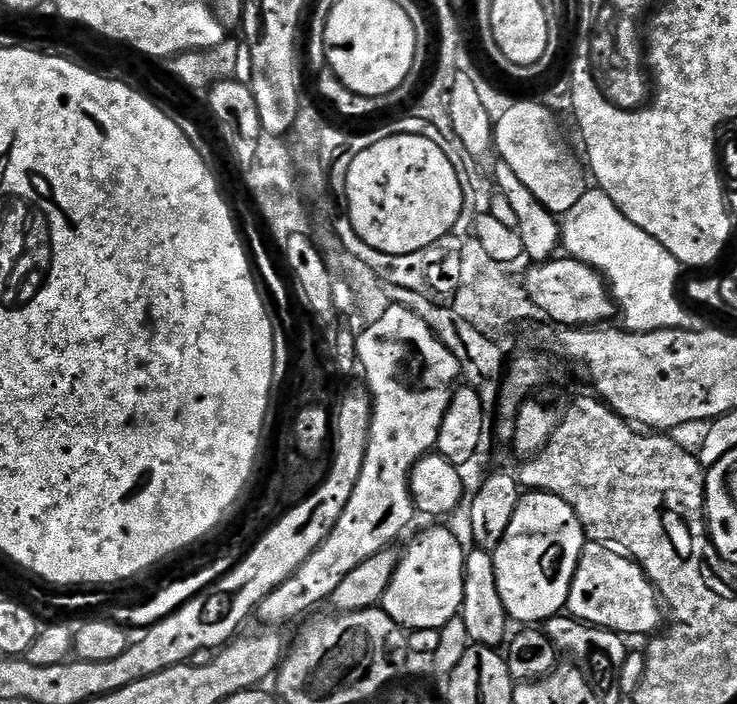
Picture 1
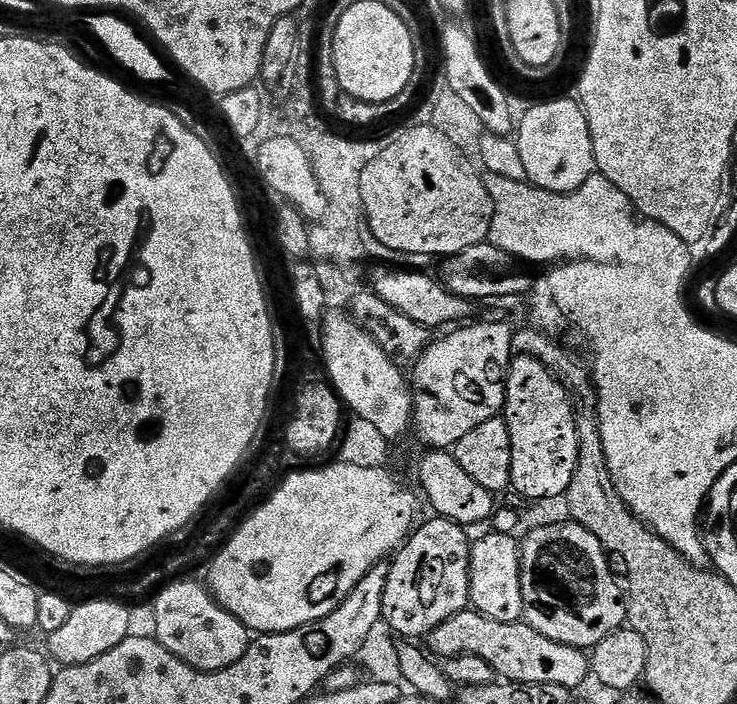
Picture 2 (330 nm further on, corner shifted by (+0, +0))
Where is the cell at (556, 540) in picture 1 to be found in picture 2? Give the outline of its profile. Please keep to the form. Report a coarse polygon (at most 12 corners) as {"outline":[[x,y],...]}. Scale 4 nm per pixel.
{"outline":[[489,531],[472,544],[471,607],[523,621],[520,544]]}

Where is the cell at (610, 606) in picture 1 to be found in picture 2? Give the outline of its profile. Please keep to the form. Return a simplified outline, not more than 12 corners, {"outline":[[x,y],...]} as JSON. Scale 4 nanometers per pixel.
{"outline":[[544,524],[520,544],[523,623],[591,650],[625,627],[599,538]]}

